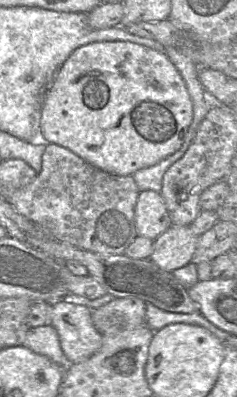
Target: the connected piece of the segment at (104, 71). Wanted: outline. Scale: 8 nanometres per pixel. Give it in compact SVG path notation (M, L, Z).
M92 42L75 49L44 94L43 137L105 172L128 176L178 151L193 121L186 84L164 52L129 42Z

